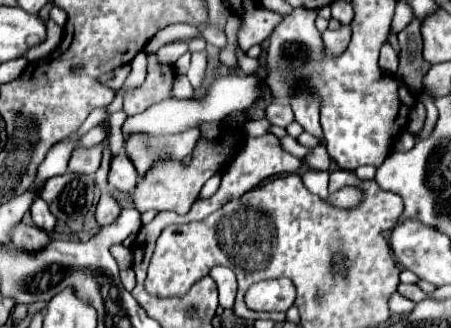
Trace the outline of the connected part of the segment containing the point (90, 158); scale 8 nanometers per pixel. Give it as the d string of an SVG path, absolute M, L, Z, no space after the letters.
M96 144L92 148L84 148L84 146L74 148L70 162L68 162L68 170L82 172L82 174L94 174L102 162L102 150L104 150L104 144Z

